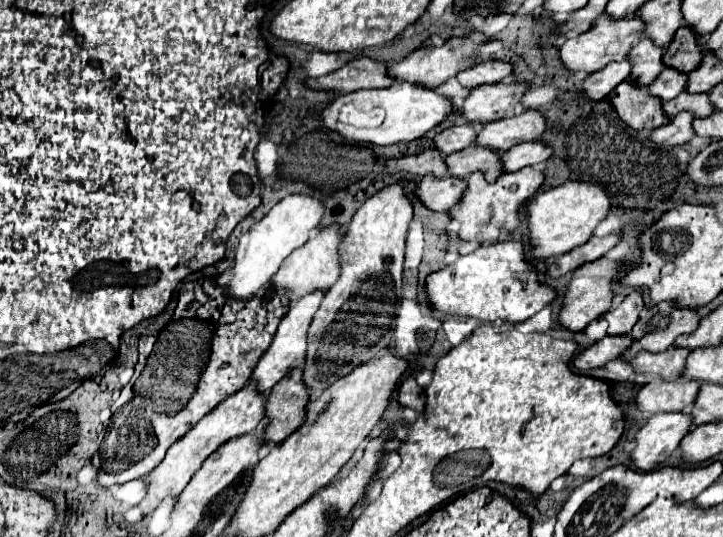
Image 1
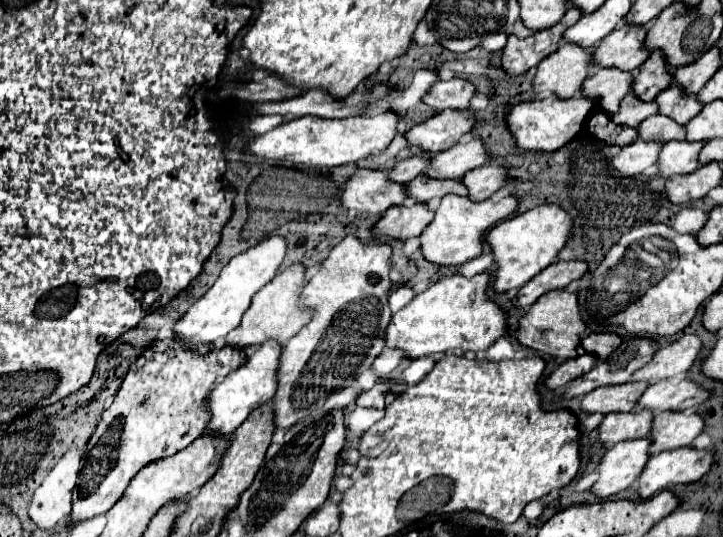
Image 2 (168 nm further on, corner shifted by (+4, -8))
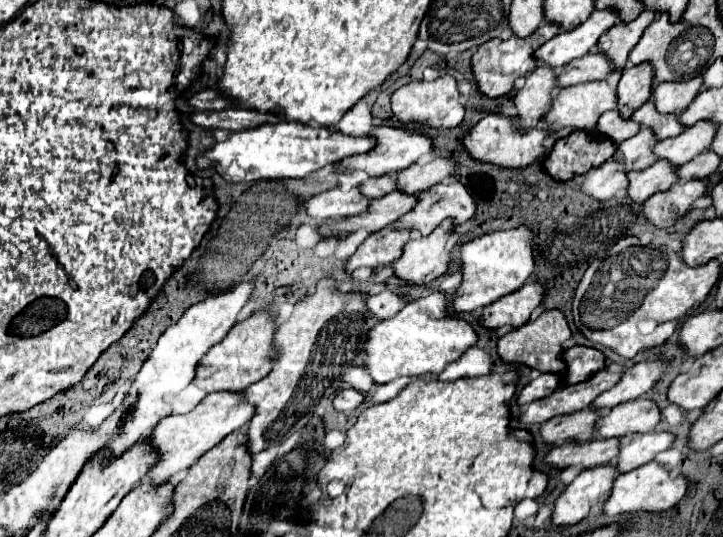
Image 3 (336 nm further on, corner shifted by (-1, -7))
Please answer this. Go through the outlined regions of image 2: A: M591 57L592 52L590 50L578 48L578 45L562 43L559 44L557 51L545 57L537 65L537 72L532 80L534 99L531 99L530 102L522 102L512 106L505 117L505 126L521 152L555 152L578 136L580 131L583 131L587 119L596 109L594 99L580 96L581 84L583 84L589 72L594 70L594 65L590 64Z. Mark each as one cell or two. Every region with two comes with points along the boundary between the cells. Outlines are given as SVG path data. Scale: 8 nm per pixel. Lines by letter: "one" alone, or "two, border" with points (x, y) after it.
A: two, border (580, 96), (573, 95), (569, 98), (561, 99), (550, 93), (540, 99), (534, 99)

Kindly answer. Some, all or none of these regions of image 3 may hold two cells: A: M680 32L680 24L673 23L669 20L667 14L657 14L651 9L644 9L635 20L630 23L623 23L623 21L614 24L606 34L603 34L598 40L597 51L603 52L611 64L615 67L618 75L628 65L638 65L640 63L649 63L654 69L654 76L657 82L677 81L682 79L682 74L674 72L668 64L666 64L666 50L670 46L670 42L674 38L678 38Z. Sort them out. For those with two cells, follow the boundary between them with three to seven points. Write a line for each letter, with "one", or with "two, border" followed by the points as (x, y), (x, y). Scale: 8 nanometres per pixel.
A: two, border (658, 14), (643, 30), (639, 39), (628, 53), (626, 58), (628, 64)

